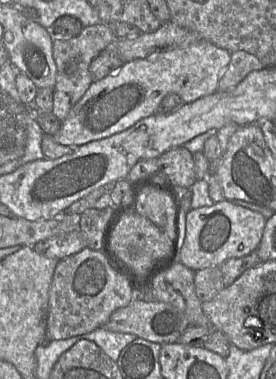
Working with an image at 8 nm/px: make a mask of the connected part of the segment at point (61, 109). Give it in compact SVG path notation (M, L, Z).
M102 22L84 27L80 34L75 37L55 38L53 40L53 56L57 66L57 76L52 112L61 122L66 119L71 109L93 83L94 80L89 70L91 62L115 40L109 25Z

